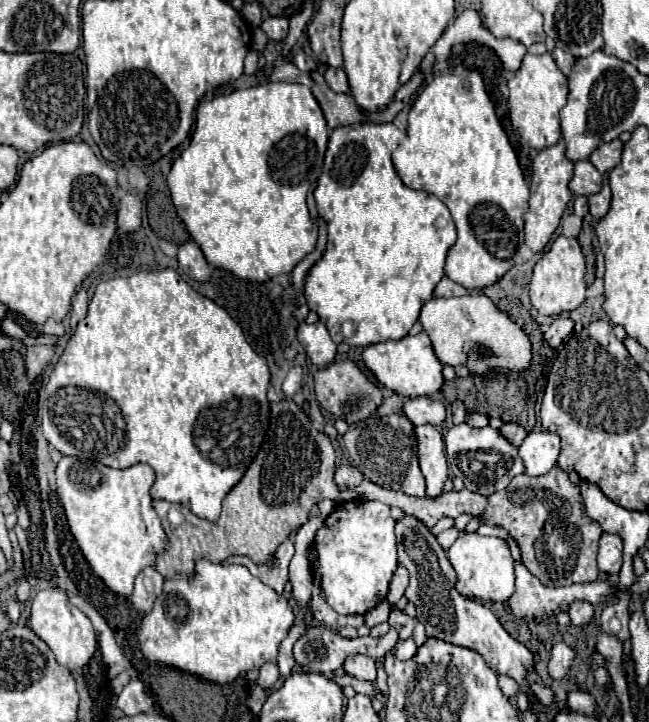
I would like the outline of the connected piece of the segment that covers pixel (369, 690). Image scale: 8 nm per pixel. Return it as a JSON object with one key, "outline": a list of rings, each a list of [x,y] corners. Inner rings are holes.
{"outline":[[[344,674],[344,680],[348,680],[346,684],[350,684],[358,694],[364,694],[364,696],[368,696],[368,698],[374,698],[376,696],[376,692],[374,692],[374,686],[370,684],[370,682],[364,682],[364,680],[356,680],[356,678],[352,678],[352,676],[346,676]]]}

